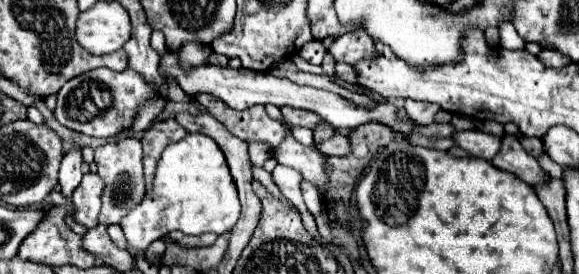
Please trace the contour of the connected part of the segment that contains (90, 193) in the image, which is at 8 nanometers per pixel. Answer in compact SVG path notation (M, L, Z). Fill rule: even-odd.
M84 174L82 184L76 188L72 202L76 206L74 220L86 228L94 228L98 224L100 214L100 196L104 190L104 180L98 174Z

